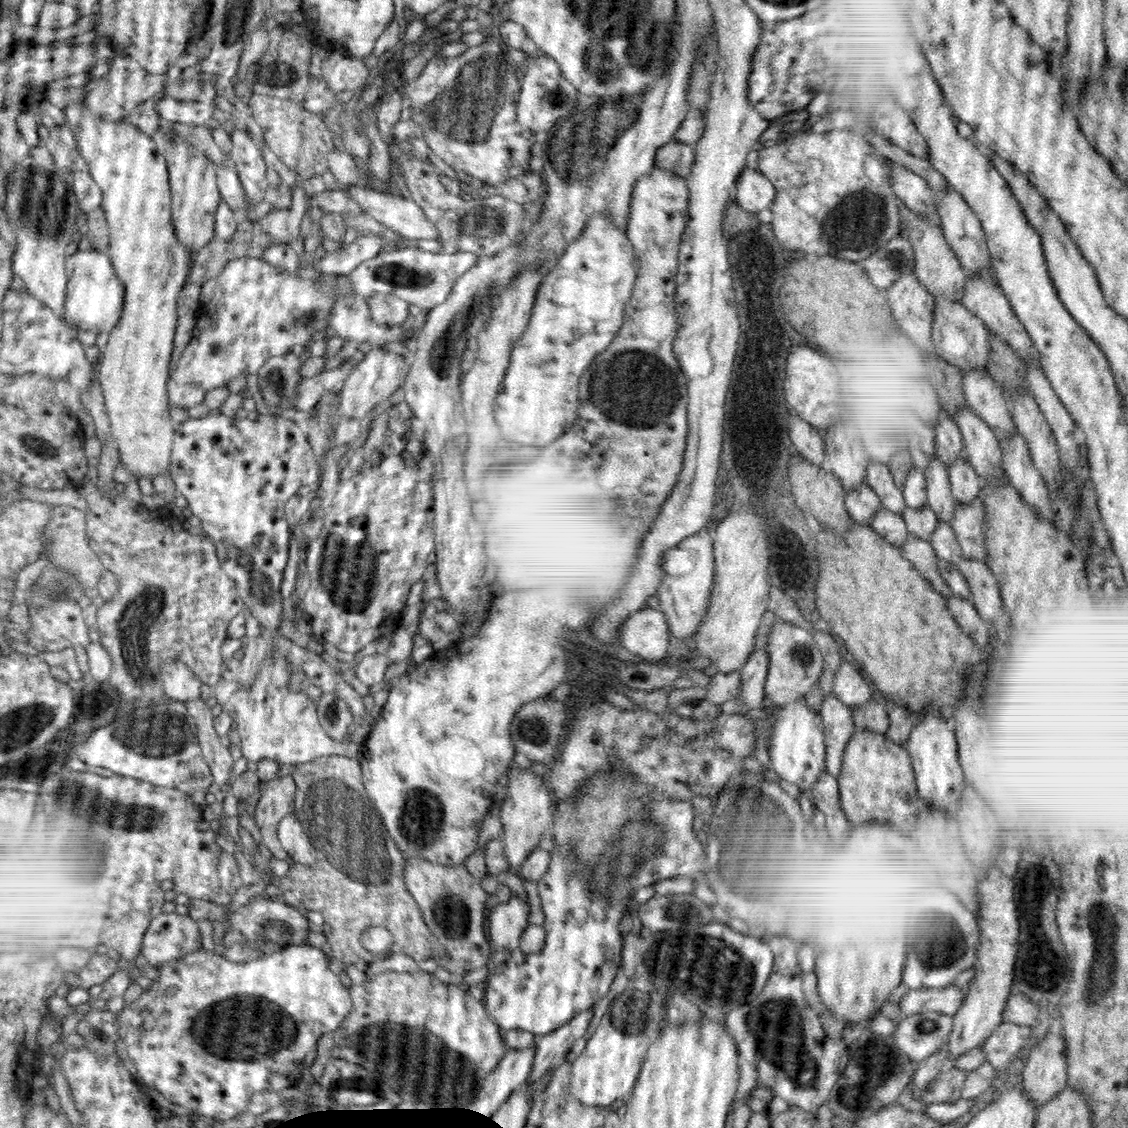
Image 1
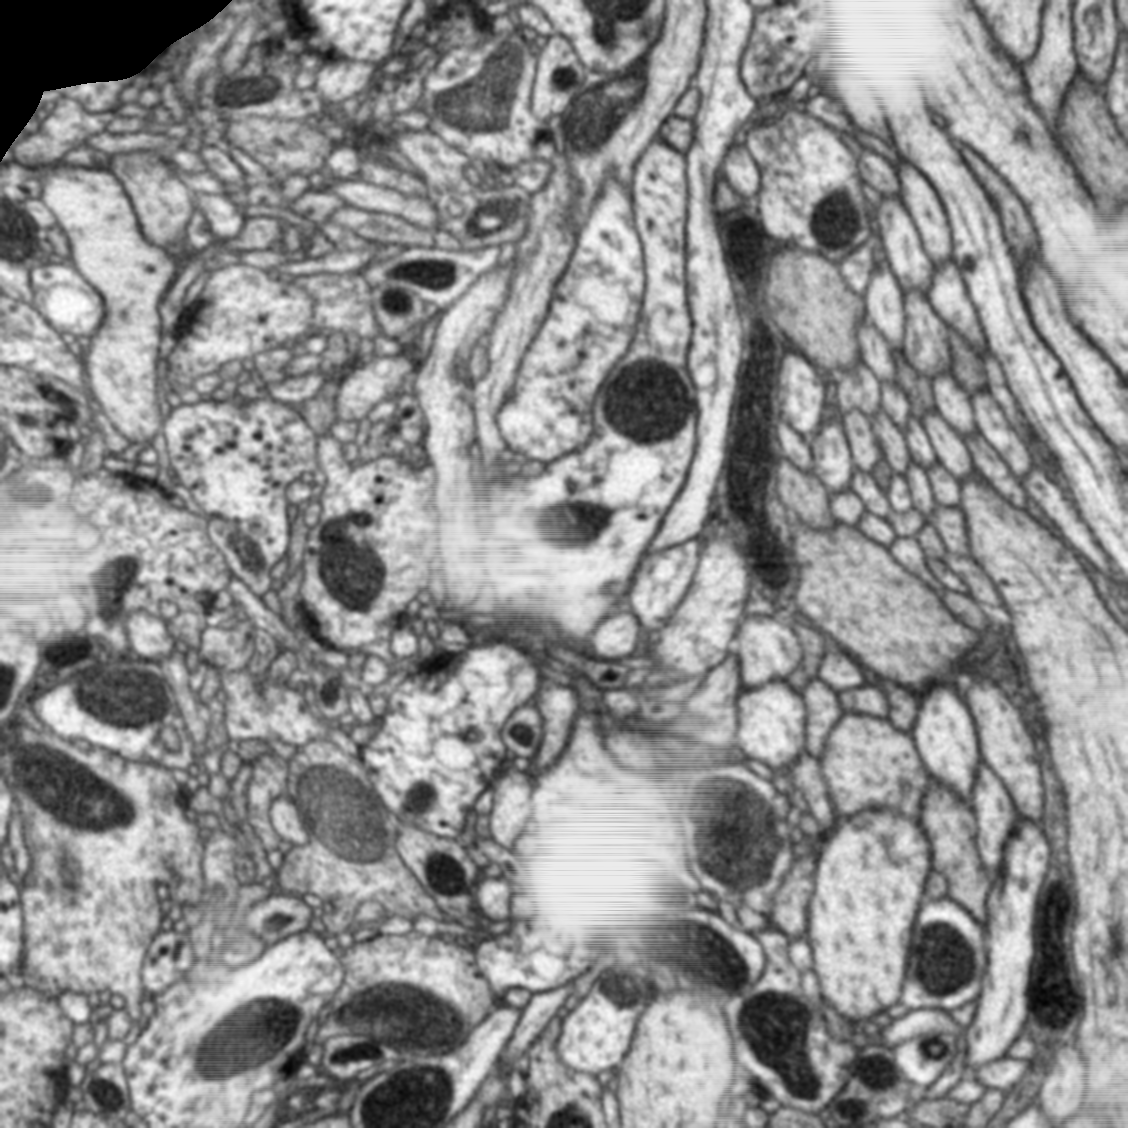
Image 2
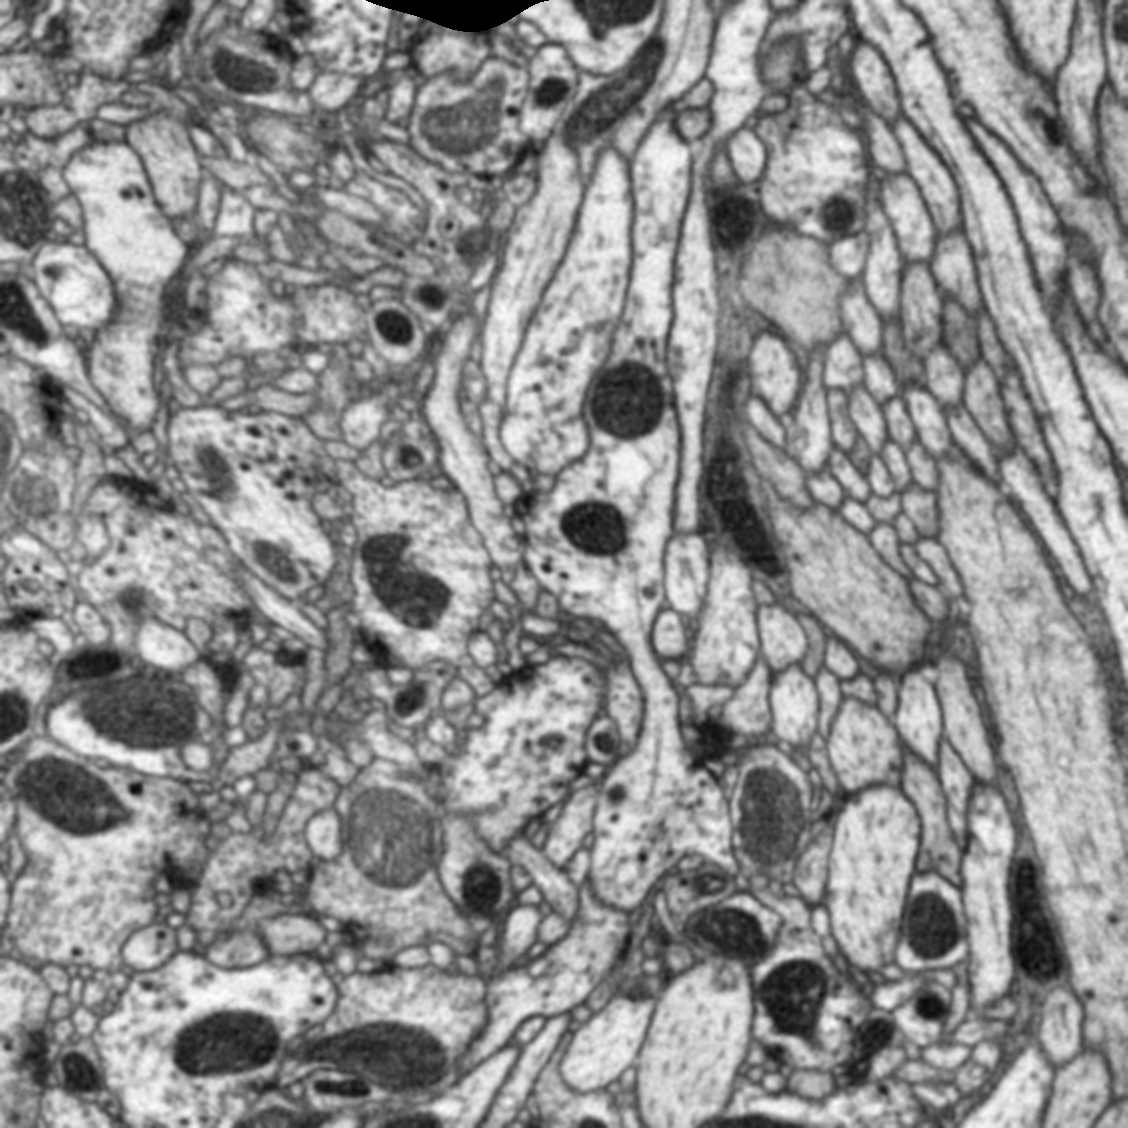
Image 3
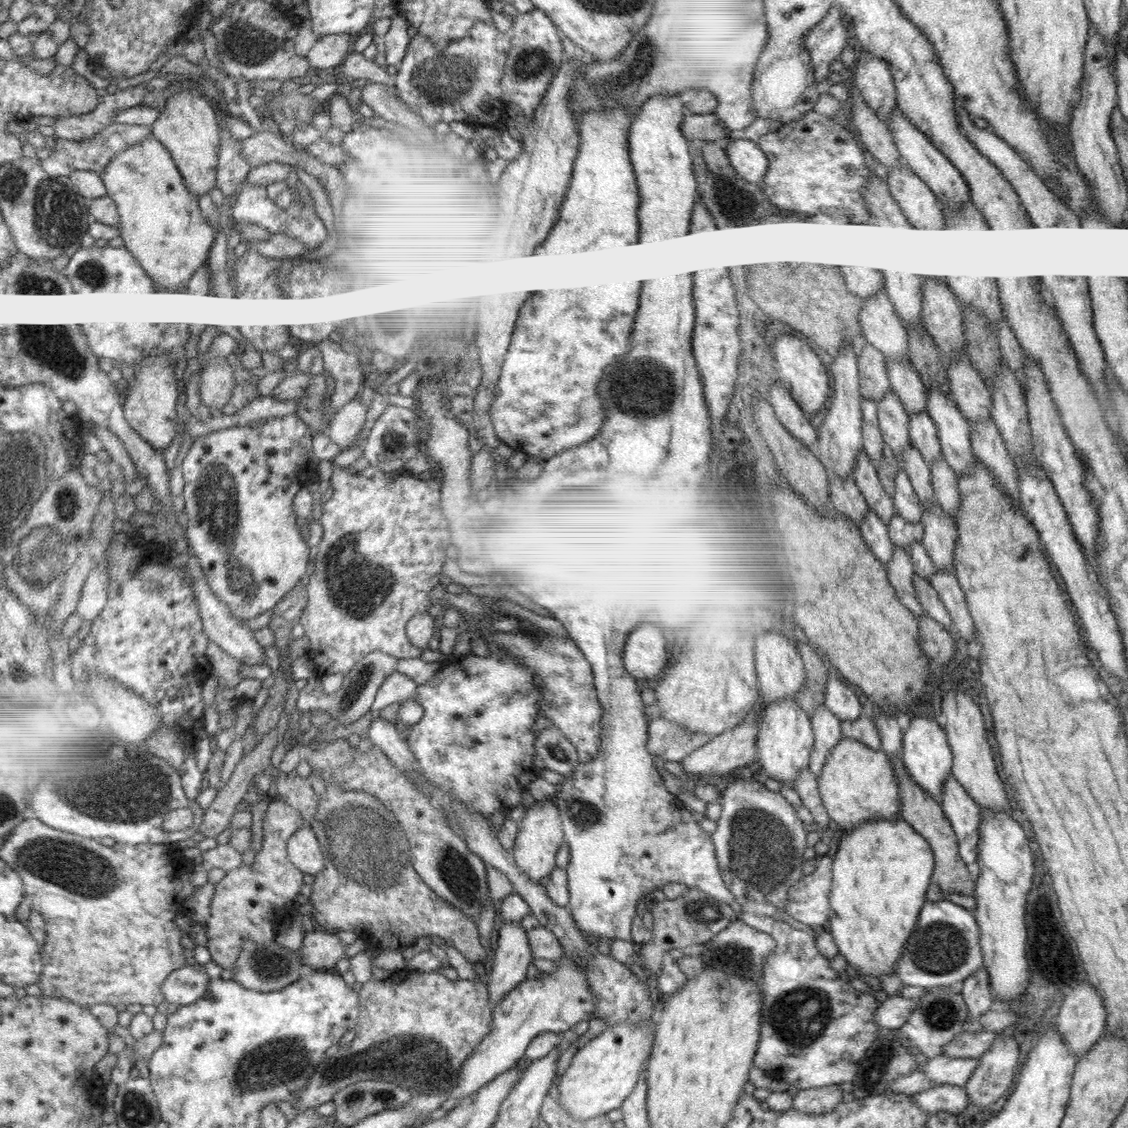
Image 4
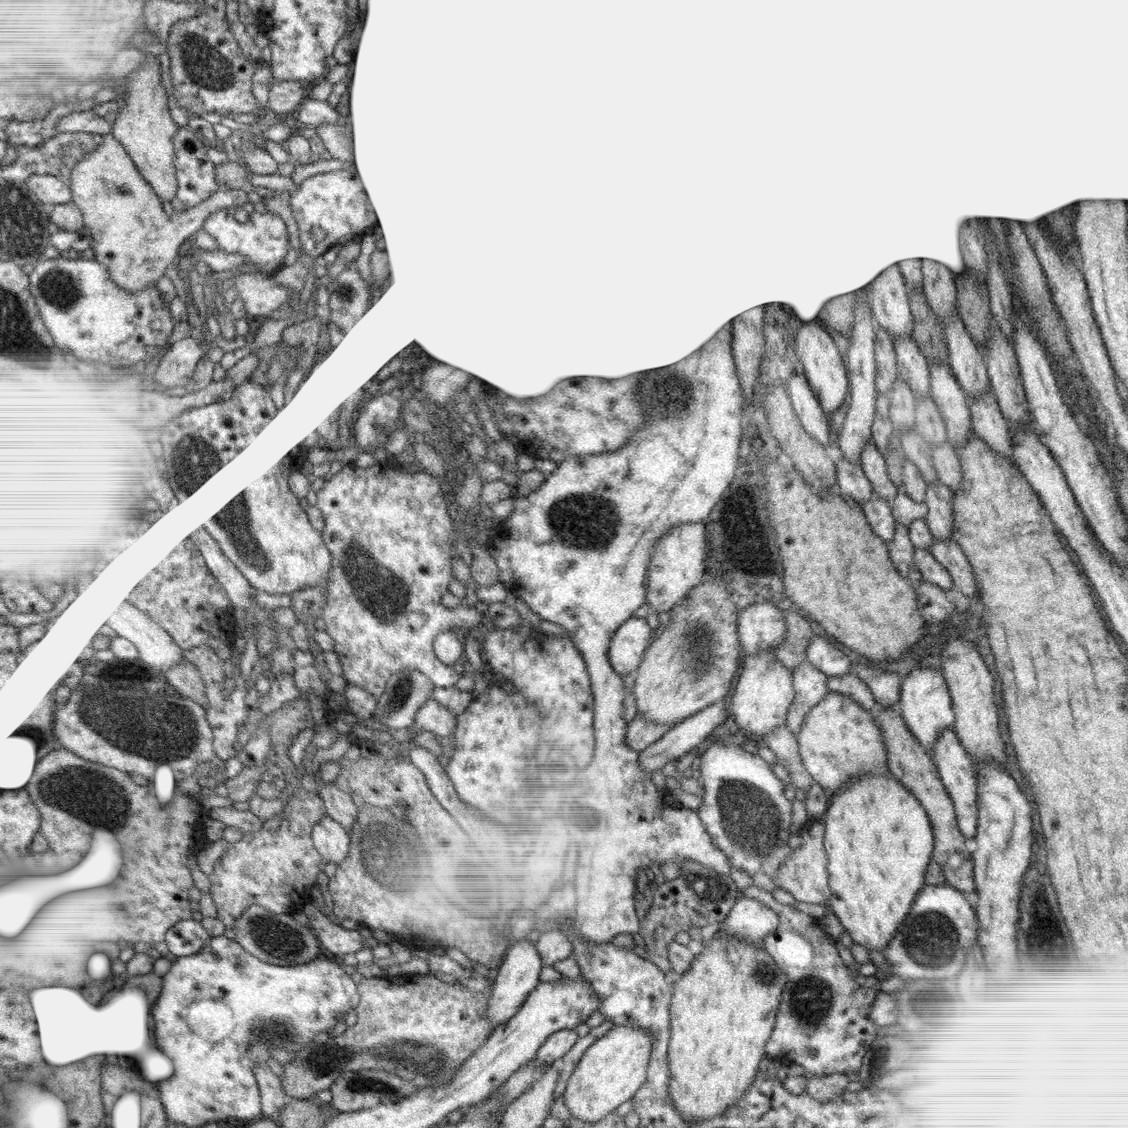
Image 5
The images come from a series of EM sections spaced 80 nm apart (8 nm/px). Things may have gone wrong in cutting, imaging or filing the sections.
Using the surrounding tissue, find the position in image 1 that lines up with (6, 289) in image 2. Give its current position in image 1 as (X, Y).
(36, 282)

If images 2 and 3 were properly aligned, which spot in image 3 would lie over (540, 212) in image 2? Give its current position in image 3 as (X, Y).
(531, 225)

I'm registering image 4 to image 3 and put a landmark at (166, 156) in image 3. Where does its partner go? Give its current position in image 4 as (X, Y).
(192, 148)

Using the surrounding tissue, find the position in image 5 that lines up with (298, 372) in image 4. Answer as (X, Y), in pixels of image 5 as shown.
(258, 347)

